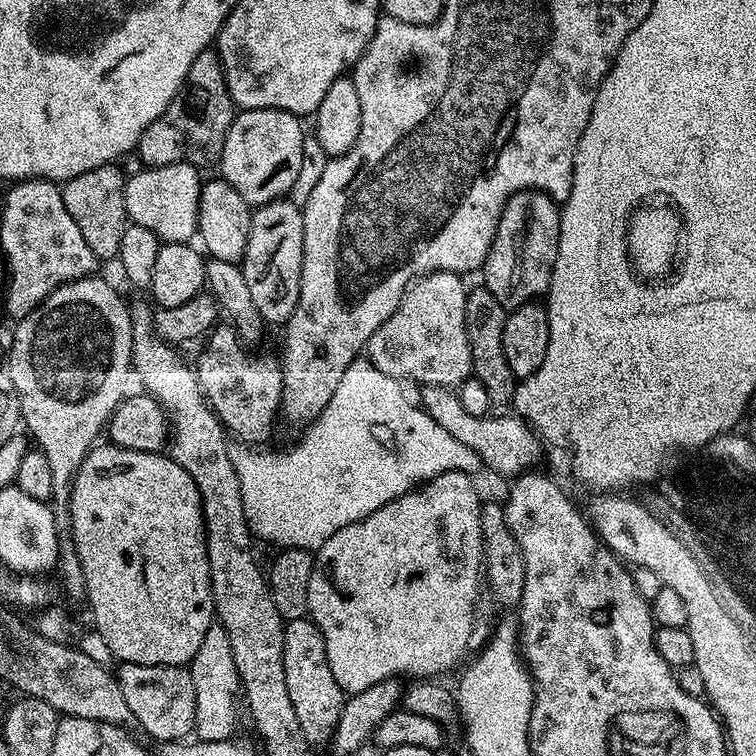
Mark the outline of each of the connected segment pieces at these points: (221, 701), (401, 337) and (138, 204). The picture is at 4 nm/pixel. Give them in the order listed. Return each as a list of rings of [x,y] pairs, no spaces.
[[[213,622],[210,626],[210,630],[206,630],[206,638],[202,638],[202,646],[198,646],[198,654],[194,654],[190,665],[190,671],[194,678],[194,698],[196,699],[196,726],[194,729],[195,735],[201,740],[227,740],[233,735],[232,732],[236,728],[236,700],[238,704],[238,697],[241,695],[242,689],[240,687],[240,679],[236,673],[236,667],[234,666],[234,654],[230,650],[230,638],[226,634],[226,630],[218,622]]]
[[[430,272],[427,276],[421,276],[412,281],[408,286],[408,291],[400,299],[398,310],[394,310],[394,314],[390,314],[390,318],[386,318],[386,322],[382,322],[382,326],[378,326],[378,330],[374,335],[366,349],[367,359],[371,360],[372,365],[378,370],[382,370],[382,374],[390,374],[394,379],[401,382],[409,382],[408,380],[418,380],[422,384],[432,384],[428,386],[435,386],[440,390],[448,390],[453,386],[459,386],[464,383],[473,375],[472,371],[472,358],[471,346],[468,341],[467,324],[466,324],[466,285],[464,286],[463,280],[455,272]]]
[[[171,164],[150,168],[127,177],[124,182],[126,214],[129,221],[146,226],[165,244],[186,244],[197,235],[201,169],[194,164]]]

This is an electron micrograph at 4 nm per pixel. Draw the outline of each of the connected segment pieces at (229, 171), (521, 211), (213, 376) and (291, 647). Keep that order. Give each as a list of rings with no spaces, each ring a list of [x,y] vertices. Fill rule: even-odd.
[[[245,108],[233,115],[232,125],[226,134],[226,142],[218,161],[219,175],[227,184],[234,186],[238,194],[242,194],[249,206],[268,204],[271,200],[287,197],[291,193],[294,178],[298,178],[298,169],[302,167],[302,146],[306,129],[300,124],[303,124],[301,117],[277,108]]]
[[[516,192],[507,202],[500,215],[498,230],[494,234],[494,242],[490,246],[488,256],[482,269],[483,287],[507,310],[543,297],[552,281],[554,262],[558,258],[558,238],[560,237],[561,205],[552,200],[546,192]]]
[[[231,326],[213,327],[203,341],[204,349],[194,363],[196,381],[208,407],[215,412],[220,423],[239,443],[264,446],[272,436],[272,423],[281,411],[284,369],[281,361],[272,356],[259,356],[247,352],[245,341]]]
[[[311,619],[289,620],[284,626],[284,665],[286,666],[286,691],[290,694],[290,703],[294,705],[294,714],[298,714],[298,723],[302,725],[302,734],[306,734],[309,744],[327,745],[338,726],[338,718],[344,709],[346,694],[334,682],[330,674],[330,662],[326,658],[326,642]]]

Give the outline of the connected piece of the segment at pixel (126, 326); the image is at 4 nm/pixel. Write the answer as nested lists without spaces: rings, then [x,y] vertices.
[[[93,274],[90,276],[84,276],[80,280],[71,280],[70,283],[64,284],[61,286],[61,288],[56,288],[52,291],[52,293],[45,298],[45,300],[40,303],[39,306],[35,310],[33,310],[30,314],[26,314],[23,318],[21,318],[20,321],[15,325],[16,327],[16,333],[12,336],[12,345],[8,348],[8,365],[6,365],[6,371],[8,373],[8,377],[10,378],[10,382],[14,386],[14,390],[18,394],[18,402],[20,403],[20,419],[22,421],[23,427],[28,427],[28,430],[26,430],[27,435],[31,437],[33,440],[36,439],[35,447],[41,452],[42,454],[46,454],[46,458],[48,461],[50,461],[50,471],[53,472],[53,481],[54,481],[54,494],[52,495],[51,499],[51,510],[54,514],[54,522],[56,523],[57,529],[64,530],[69,527],[70,524],[70,517],[68,515],[68,500],[72,497],[72,480],[74,477],[76,477],[76,471],[78,470],[78,466],[82,466],[82,462],[86,458],[86,454],[88,451],[90,451],[91,448],[101,439],[102,433],[105,431],[108,418],[112,415],[112,411],[116,409],[116,407],[119,406],[121,400],[124,399],[126,393],[129,391],[128,388],[128,376],[130,380],[130,373],[133,371],[132,367],[132,314],[129,308],[129,305],[126,303],[124,305],[124,300],[122,297],[119,296],[118,293],[115,292],[114,289],[111,288],[110,285],[107,284],[104,280],[99,280],[99,275]]]

